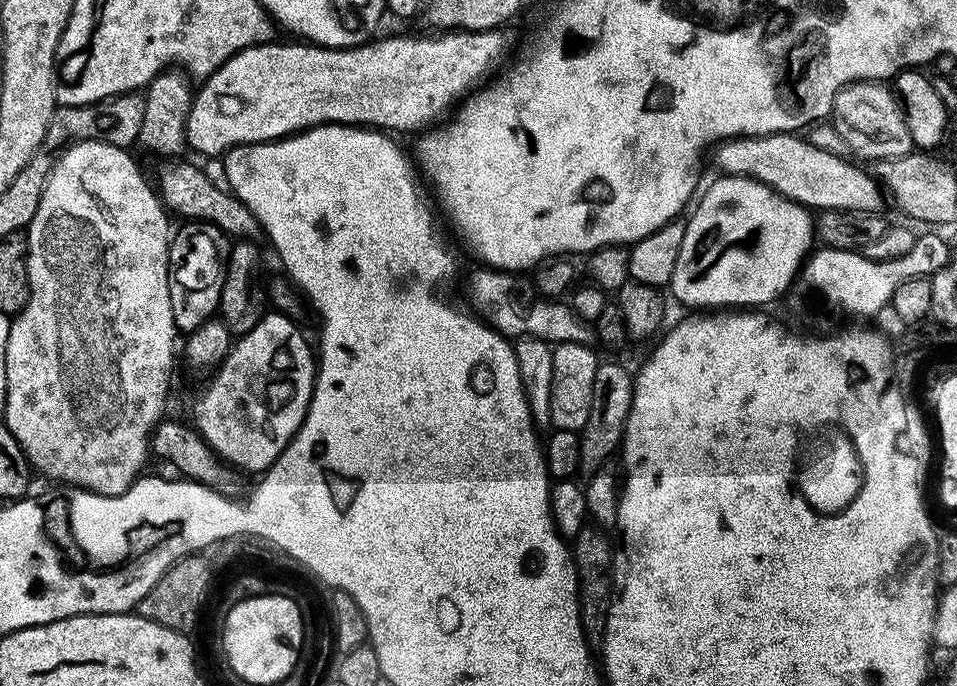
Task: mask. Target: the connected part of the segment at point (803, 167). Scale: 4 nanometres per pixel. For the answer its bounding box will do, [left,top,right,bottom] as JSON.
[715,134,882,212]

